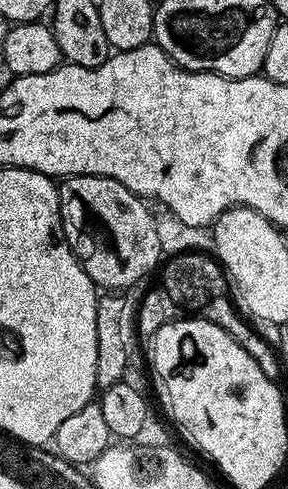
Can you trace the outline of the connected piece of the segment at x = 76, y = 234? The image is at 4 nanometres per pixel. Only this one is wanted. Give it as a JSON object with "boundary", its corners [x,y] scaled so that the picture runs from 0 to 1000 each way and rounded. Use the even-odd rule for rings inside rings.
{"boundary":[[[267,358],[226,362],[201,372],[205,446],[219,450],[226,489],[253,521],[281,538],[319,579],[358,595],[441,595],[507,558],[556,548],[569,532],[566,493],[552,487],[552,460],[524,438],[528,421],[493,403],[479,403],[448,382],[351,358]]]}

